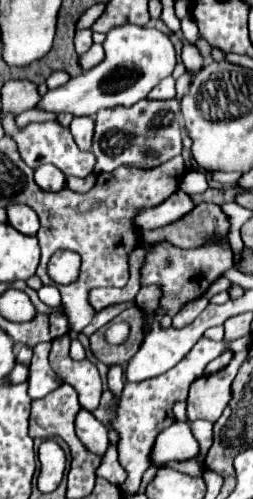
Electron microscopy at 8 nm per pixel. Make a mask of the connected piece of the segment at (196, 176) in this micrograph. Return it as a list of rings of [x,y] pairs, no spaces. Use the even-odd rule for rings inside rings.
[[[192,170],[185,174],[179,188],[191,195],[204,192],[208,186],[207,176],[198,170]]]

